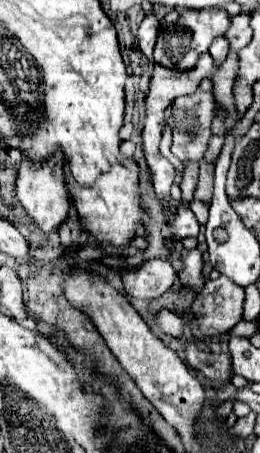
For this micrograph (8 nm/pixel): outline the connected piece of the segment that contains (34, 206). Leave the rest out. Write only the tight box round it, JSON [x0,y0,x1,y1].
[16,154,70,234]

